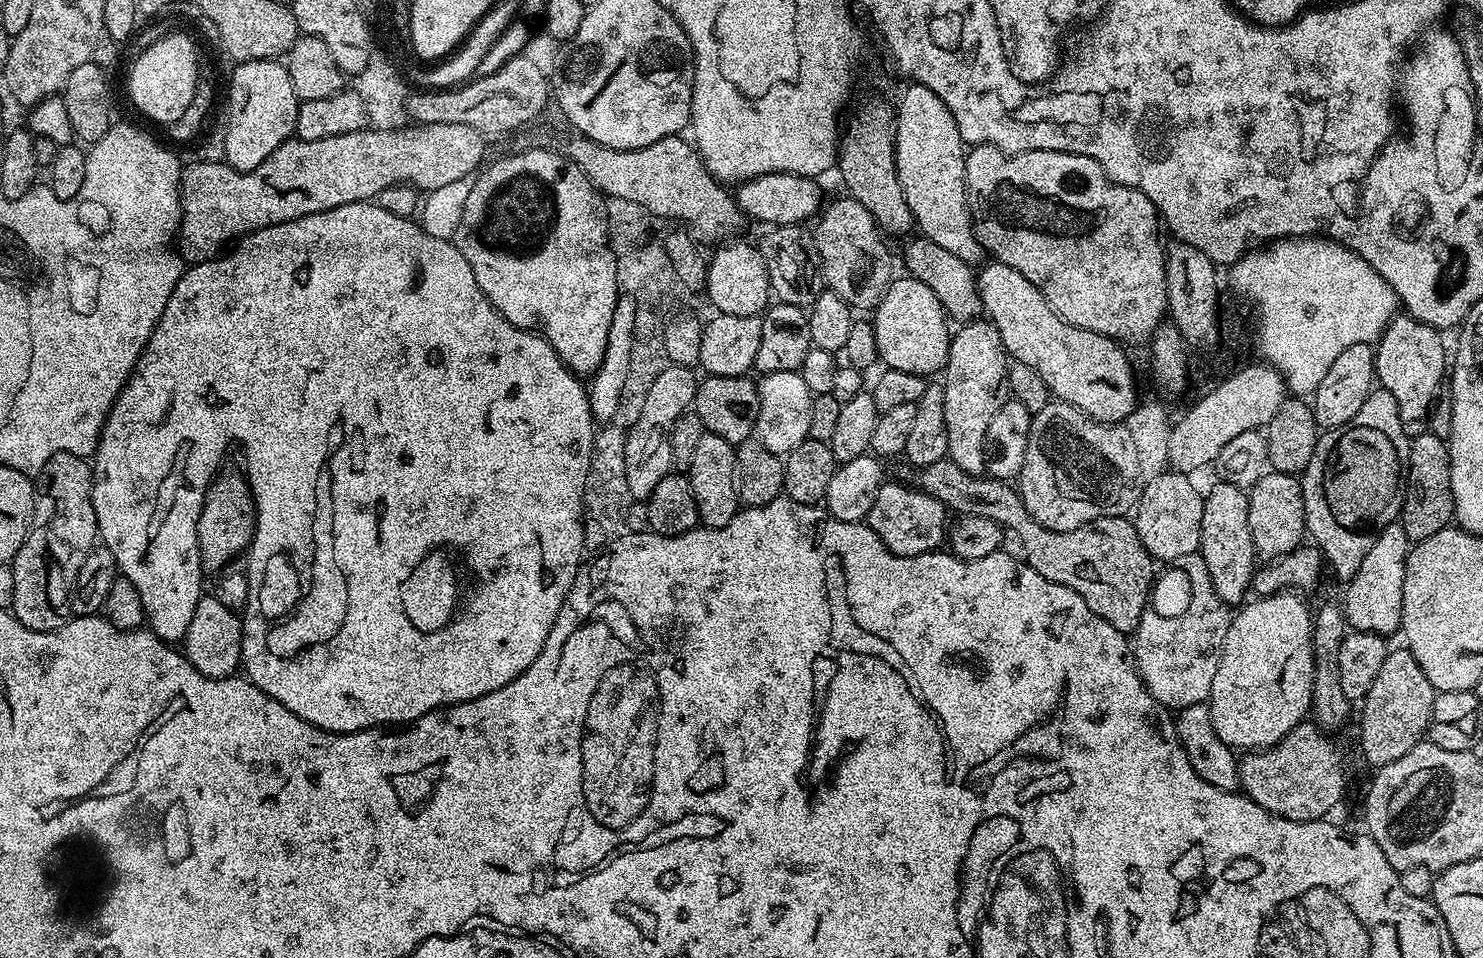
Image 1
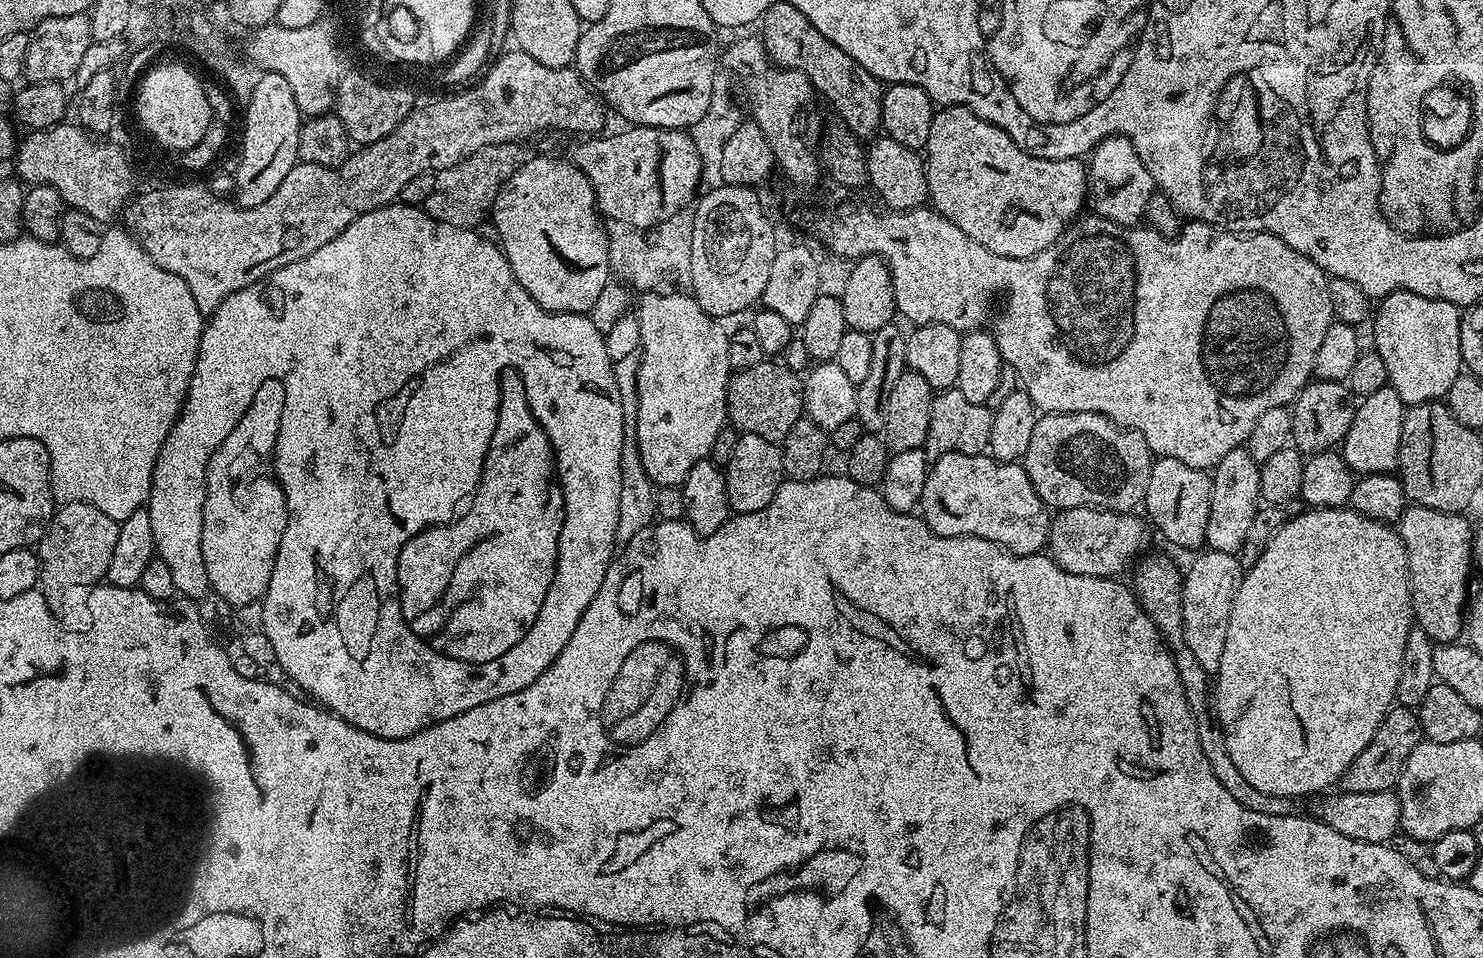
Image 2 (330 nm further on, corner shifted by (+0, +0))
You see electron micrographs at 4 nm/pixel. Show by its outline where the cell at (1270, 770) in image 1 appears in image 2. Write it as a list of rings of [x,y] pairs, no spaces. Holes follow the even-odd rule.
[[[1394,706],[1378,726],[1374,738],[1370,738],[1370,746],[1366,746],[1366,750],[1362,750],[1362,754],[1358,754],[1358,758],[1354,758],[1351,766],[1344,771],[1343,791],[1358,794],[1393,791],[1406,766],[1406,758],[1414,754],[1421,739],[1419,715],[1411,708]]]

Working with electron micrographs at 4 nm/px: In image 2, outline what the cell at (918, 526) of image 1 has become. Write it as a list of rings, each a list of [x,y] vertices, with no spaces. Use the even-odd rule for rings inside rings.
[[[946,454],[931,461],[918,512],[940,536],[977,536],[1019,557],[1043,553],[1048,543],[1050,509],[1038,498],[1023,463],[997,463],[988,454]]]

